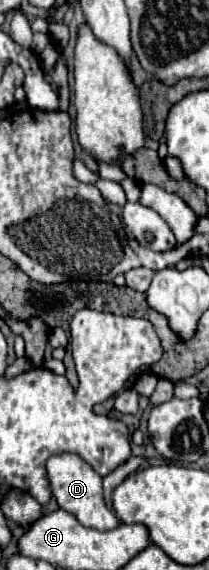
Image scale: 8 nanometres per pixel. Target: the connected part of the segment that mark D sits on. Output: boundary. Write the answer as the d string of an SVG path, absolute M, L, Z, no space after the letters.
M76 454L52 456L52 458L48 458L46 468L48 468L48 478L50 478L52 492L54 492L58 506L62 510L74 514L82 526L96 528L96 530L114 530L120 524L120 520L114 516L114 512L110 508L106 508L106 502L102 496L102 476L96 474L80 456L76 456Z

